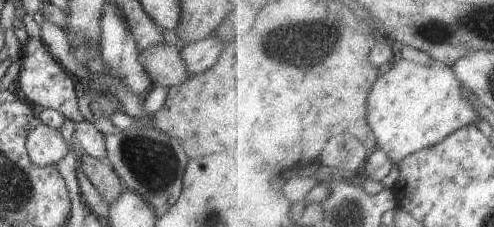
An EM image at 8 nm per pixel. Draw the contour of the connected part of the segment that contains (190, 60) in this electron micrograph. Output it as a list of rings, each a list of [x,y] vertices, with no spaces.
[[[216,34],[198,42],[184,45],[180,56],[186,63],[189,76],[196,76],[209,69],[218,60],[219,54],[225,46]]]

